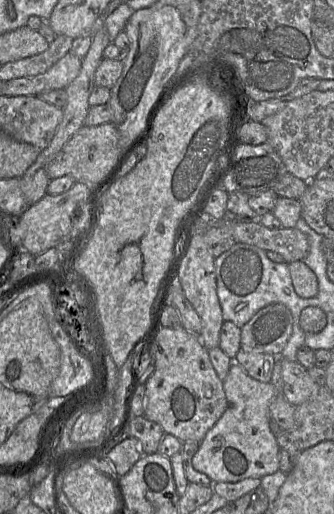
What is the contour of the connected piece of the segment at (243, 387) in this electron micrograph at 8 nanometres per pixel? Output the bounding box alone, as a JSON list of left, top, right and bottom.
[192,358,279,482]

